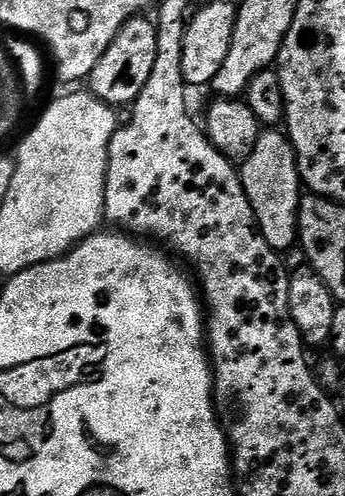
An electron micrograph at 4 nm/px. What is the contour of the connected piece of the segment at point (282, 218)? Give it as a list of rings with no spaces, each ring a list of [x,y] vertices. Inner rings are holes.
[[[259,132],[256,147],[252,147],[252,155],[241,162],[240,176],[248,203],[252,203],[258,230],[272,248],[285,251],[290,244],[298,241],[298,204],[304,196],[294,148],[285,132]]]

